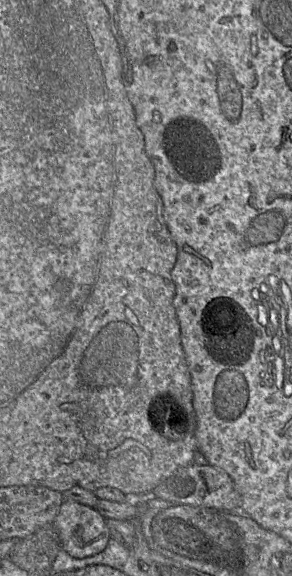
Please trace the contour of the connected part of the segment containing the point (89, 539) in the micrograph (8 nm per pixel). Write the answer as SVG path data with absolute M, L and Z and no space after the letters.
M63 500L53 526L61 547L72 557L85 558L100 553L108 544L106 519L95 507Z

